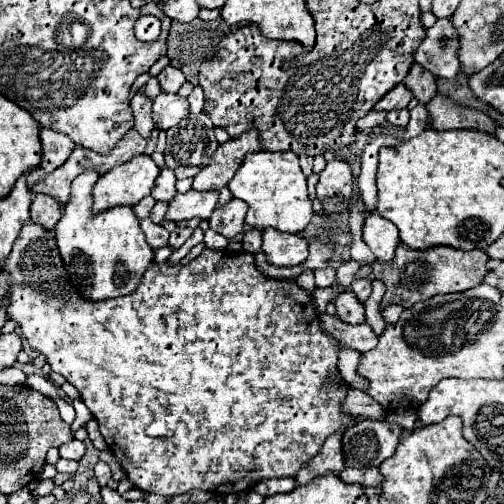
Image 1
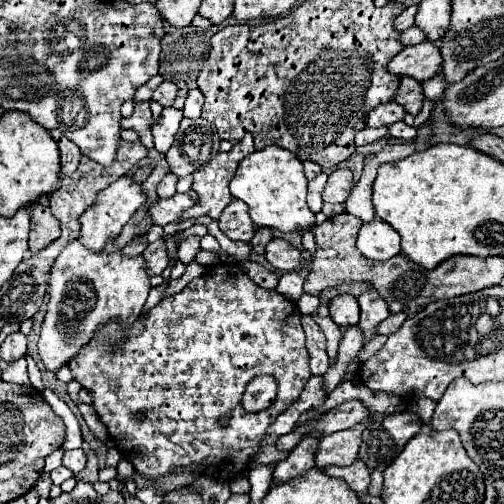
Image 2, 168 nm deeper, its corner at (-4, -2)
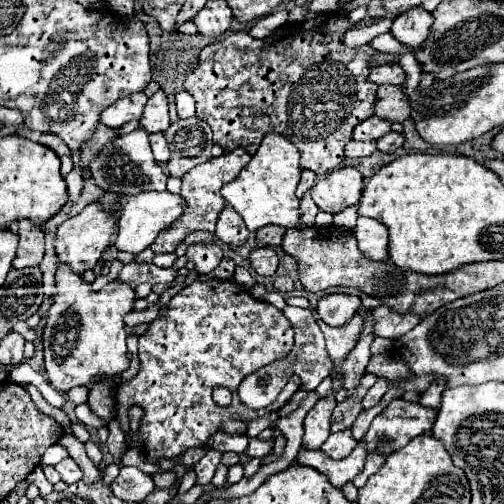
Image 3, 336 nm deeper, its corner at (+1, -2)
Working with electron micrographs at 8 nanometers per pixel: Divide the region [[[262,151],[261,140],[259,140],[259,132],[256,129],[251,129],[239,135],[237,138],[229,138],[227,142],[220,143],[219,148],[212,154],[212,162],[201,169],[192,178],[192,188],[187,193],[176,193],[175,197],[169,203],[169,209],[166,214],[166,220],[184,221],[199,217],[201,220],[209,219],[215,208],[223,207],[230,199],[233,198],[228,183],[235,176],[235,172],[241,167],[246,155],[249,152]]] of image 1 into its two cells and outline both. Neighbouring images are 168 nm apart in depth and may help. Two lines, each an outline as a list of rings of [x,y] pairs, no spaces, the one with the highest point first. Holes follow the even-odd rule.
[[[256,129],[248,130],[237,138],[229,138],[227,142],[220,143],[219,148],[212,154],[212,162],[209,162],[201,169],[201,172],[192,178],[192,189],[196,189],[196,191],[216,190],[220,194],[216,208],[223,207],[230,199],[234,199],[228,186],[229,181],[233,179],[235,172],[241,167],[246,155],[256,151],[262,151],[259,132]]]
[[[190,189],[187,193],[176,193],[169,203],[166,220],[184,221],[199,217],[201,220],[209,219],[213,214],[220,194],[216,190],[196,191]]]

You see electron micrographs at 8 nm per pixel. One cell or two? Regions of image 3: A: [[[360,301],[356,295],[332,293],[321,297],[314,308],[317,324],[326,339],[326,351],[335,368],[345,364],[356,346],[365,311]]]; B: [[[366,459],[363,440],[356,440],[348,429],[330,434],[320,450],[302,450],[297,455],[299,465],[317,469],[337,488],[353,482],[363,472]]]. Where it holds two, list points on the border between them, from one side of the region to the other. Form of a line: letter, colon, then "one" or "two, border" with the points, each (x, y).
A: two, border (361, 306), (347, 322), (337, 326), (331, 326), (316, 316)
B: two, border (358, 441), (346, 456), (338, 459), (328, 457), (320, 450)

